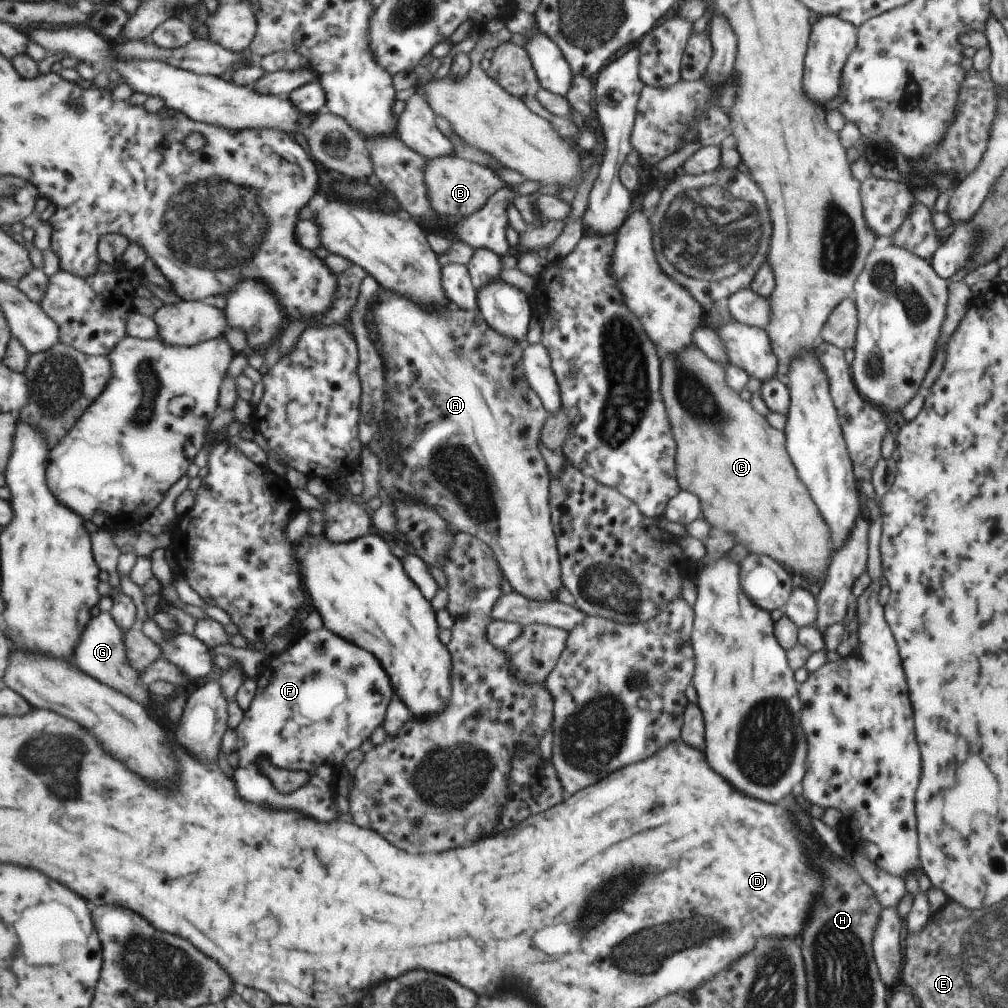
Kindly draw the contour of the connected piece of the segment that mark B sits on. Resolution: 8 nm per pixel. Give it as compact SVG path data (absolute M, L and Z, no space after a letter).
M438 156L426 162L424 184L428 192L428 200L438 216L454 216L465 219L478 212L494 194L501 190L504 182L492 169L485 165L476 164L464 157Z

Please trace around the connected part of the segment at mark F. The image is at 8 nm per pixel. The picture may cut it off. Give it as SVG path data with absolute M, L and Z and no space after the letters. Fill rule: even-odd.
M324 626L319 630L301 633L295 643L284 653L276 656L272 666L260 675L258 694L252 708L245 712L245 719L236 728L236 752L239 755L239 766L234 774L242 796L256 804L266 804L272 808L294 808L302 814L314 817L322 822L340 820L340 808L334 800L332 782L336 778L336 768L344 766L344 760L382 724L384 712L395 692L390 684L388 674L380 661L366 649L362 650L356 643L344 640L342 636ZM260 760L270 760L278 768L306 770L312 774L310 784L296 792L286 795L278 790L277 785L262 772Z

